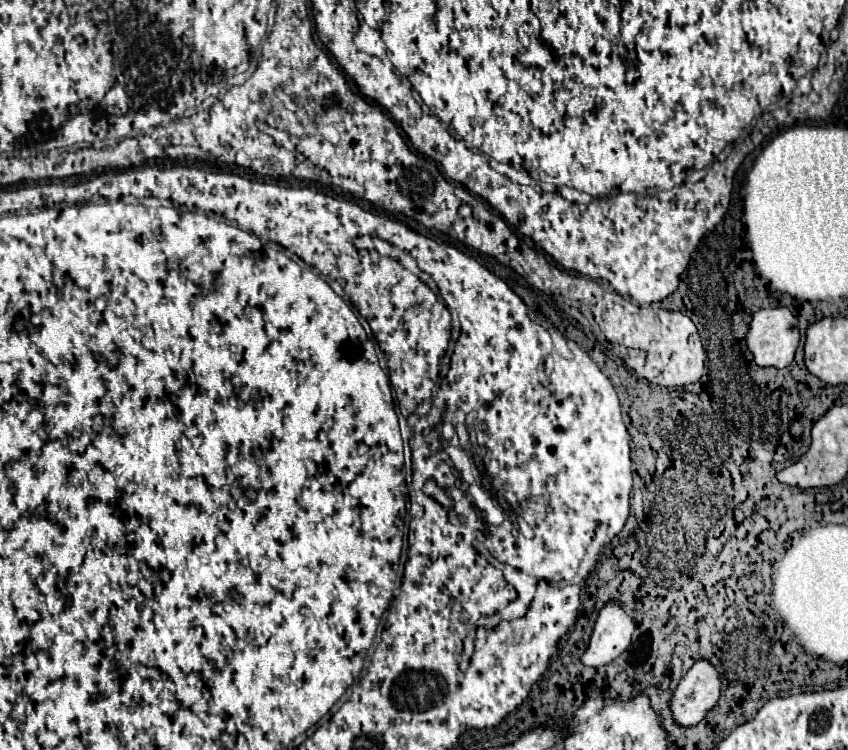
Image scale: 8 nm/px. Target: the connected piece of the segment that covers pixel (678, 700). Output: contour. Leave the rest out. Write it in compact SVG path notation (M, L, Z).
M699 658L673 692L671 712L675 722L681 726L693 726L701 722L717 704L721 686L719 670L707 658Z

